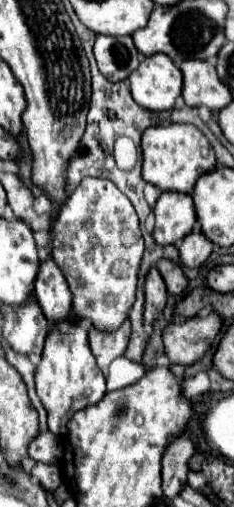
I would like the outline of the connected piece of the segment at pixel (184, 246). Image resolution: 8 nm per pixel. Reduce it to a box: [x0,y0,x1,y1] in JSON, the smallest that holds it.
[179,228,213,268]

